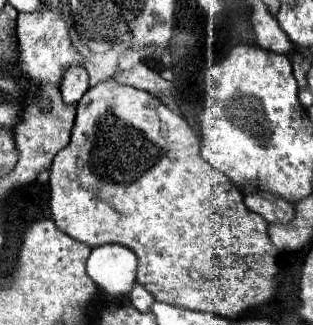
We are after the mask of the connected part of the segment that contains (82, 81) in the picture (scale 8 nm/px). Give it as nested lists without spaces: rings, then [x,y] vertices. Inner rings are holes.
[[[67,67],[63,77],[61,77],[61,95],[63,95],[63,101],[65,103],[77,103],[83,93],[89,89],[89,75],[83,67]]]

